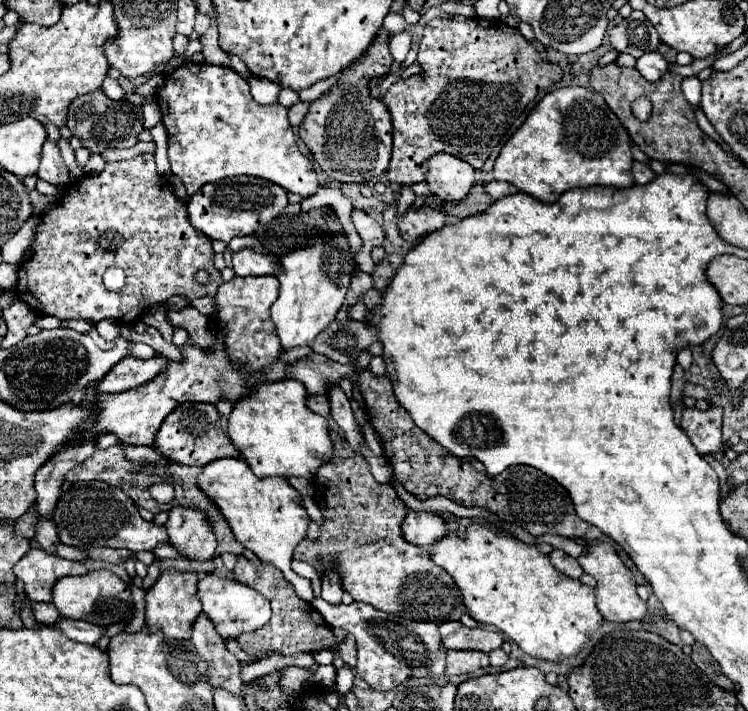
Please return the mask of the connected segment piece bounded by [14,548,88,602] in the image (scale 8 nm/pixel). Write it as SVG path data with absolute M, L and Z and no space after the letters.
M30 548L18 564L14 564L14 574L24 582L26 596L38 602L50 602L50 588L54 580L68 574L86 574L82 562L64 560L60 556L48 554L42 548Z

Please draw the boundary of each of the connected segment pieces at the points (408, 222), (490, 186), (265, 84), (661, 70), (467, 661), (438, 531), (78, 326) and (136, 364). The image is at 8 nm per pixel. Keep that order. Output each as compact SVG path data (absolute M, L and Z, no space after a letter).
M412 206L406 212L406 216L398 222L398 230L406 242L418 244L430 232L446 226L446 222L448 222L448 216L442 210L434 210L428 206L422 206L422 208Z
M498 180L488 182L488 184L484 186L484 190L486 190L486 194L488 194L492 200L498 200L498 198L502 198L502 196L508 196L508 194L514 194L514 192L516 192L516 188L514 188L512 184L508 184L508 182L498 182Z
M252 76L248 80L250 84L250 90L252 90L252 96L260 102L260 104L274 104L278 102L278 92L280 92L280 86L276 82L270 82L266 78L258 78L258 76Z
M646 52L644 56L640 56L640 58L636 60L636 70L638 70L648 82L654 82L654 80L658 80L662 74L666 74L668 62L666 62L664 56L658 54L658 52Z
M448 650L446 676L470 674L474 670L488 666L488 654L478 650Z
M408 512L402 524L402 534L410 544L430 546L448 534L448 524L432 512Z
M64 320L62 321L62 326L65 328L68 327L70 329L76 330L80 333L85 333L95 328L95 324L87 320Z
M126 356L100 380L98 392L120 394L124 390L144 384L146 380L152 380L158 372L162 372L162 368L166 368L166 360L158 360L158 356L150 360L138 360L138 358Z

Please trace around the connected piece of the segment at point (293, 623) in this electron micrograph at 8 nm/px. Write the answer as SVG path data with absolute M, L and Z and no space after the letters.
M240 558L242 562L236 564L234 568L234 580L252 586L254 590L258 590L260 594L264 594L270 604L272 604L272 618L266 626L254 630L252 634L242 634L238 646L250 654L250 656L266 656L268 652L280 652L286 656L298 654L298 652L320 652L320 650L336 650L340 654L340 658L348 664L354 666L356 664L356 644L354 644L354 636L348 634L344 638L344 642L338 642L334 636L334 630L324 622L324 618L312 608L310 602L304 602L302 598L298 598L298 594L294 592L294 586L282 576L282 572L270 564L270 562L252 562L246 558Z

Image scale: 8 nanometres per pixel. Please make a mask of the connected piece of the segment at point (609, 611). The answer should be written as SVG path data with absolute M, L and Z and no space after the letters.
M604 542L590 544L578 556L578 562L586 574L592 574L596 578L596 606L598 606L600 614L604 616L604 620L610 620L610 622L638 620L638 622L642 622L646 618L648 606L636 594L634 574L624 566L624 562L620 560L620 556L616 554L616 550L610 544L604 544Z

